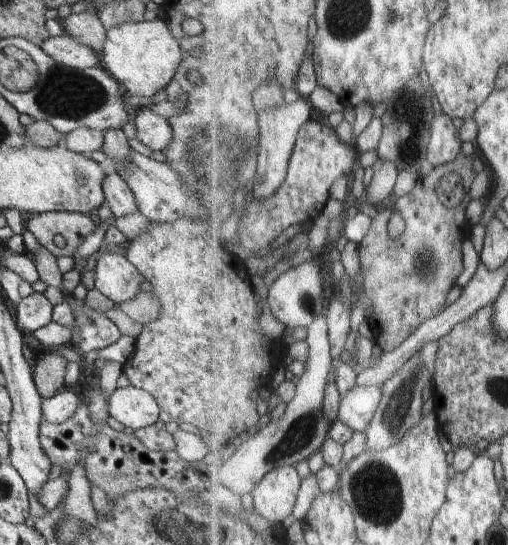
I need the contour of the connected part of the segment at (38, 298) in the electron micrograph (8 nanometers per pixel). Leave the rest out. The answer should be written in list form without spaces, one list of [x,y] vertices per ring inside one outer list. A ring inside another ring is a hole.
[[[32,293],[16,304],[16,324],[23,333],[34,333],[51,322],[52,308],[43,293]]]

